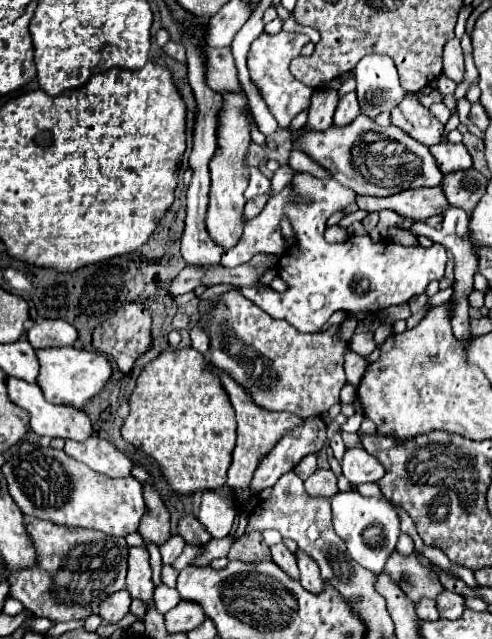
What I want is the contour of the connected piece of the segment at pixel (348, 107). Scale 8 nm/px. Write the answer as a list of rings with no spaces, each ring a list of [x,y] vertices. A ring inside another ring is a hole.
[[[349,92],[339,100],[339,106],[333,116],[333,126],[347,126],[347,122],[353,122],[359,116],[359,102],[355,92]]]

